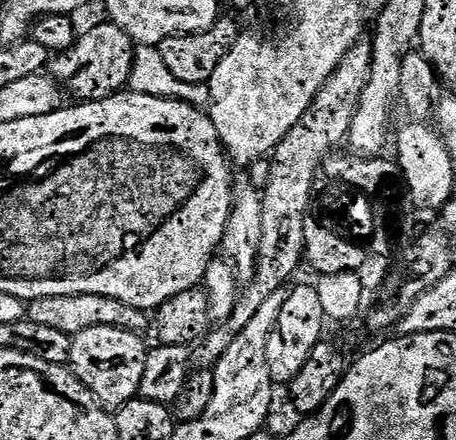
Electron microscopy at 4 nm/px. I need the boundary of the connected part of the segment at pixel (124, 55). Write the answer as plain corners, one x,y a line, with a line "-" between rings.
103,22
84,34
75,37
68,49
55,53
46,70
49,77
64,90
65,88
78,102
100,101
110,95
117,95
128,83
133,68
133,40
122,28

